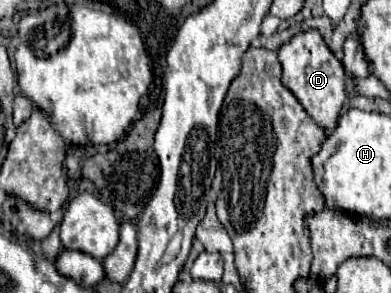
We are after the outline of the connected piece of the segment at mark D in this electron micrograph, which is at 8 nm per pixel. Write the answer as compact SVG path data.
M318 30L302 32L278 50L282 64L282 84L298 98L306 114L324 130L332 132L338 122L342 104L346 102L346 70L342 62L324 44Z

